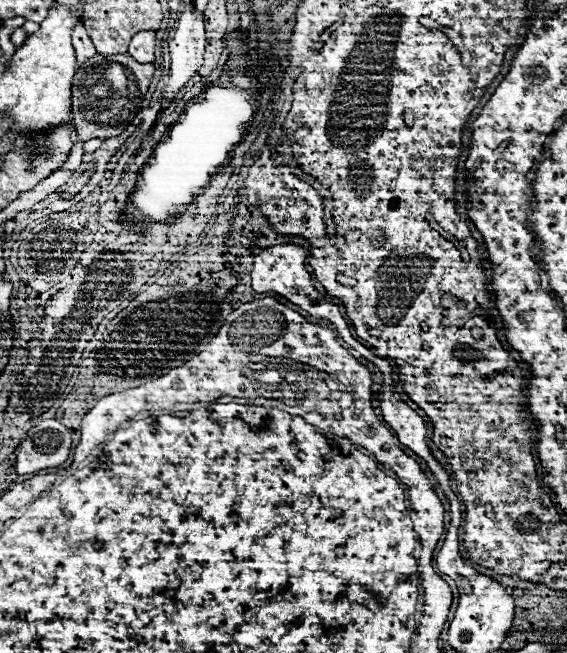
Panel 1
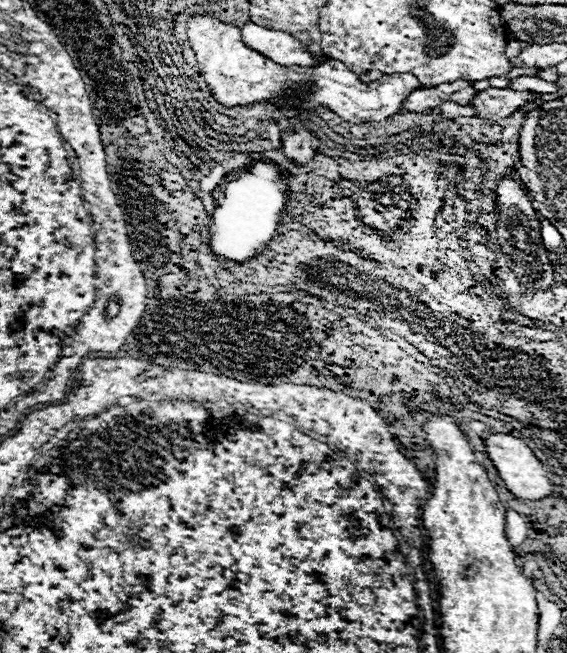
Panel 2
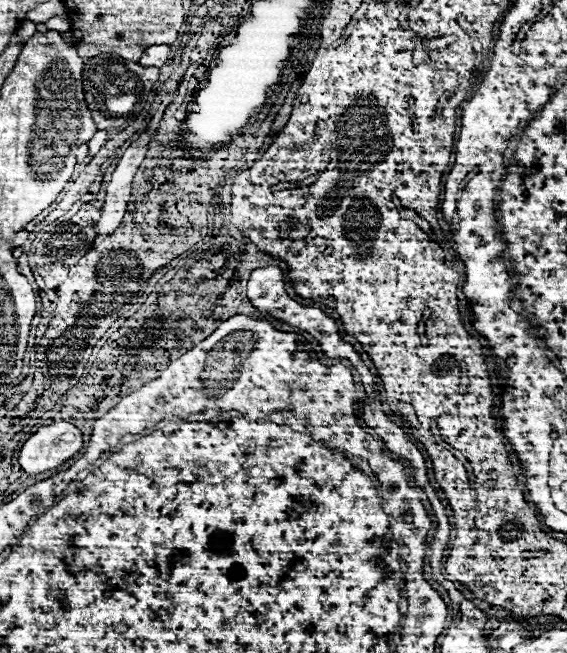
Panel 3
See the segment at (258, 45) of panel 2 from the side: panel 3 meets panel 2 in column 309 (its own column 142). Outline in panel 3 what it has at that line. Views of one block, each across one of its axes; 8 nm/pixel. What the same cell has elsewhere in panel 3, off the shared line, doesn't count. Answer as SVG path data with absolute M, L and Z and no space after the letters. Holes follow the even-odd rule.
M154 44L154 46L148 46L144 50L144 54L140 56L138 62L142 66L156 66L156 68L160 68L168 60L168 52L170 52L170 46L166 46L166 44Z

